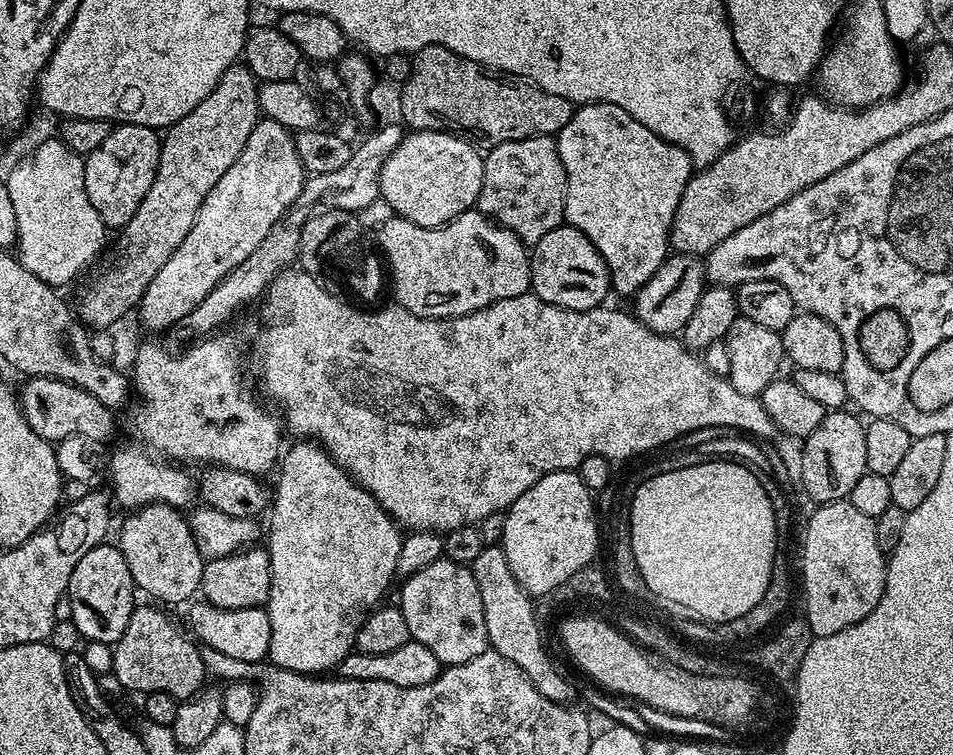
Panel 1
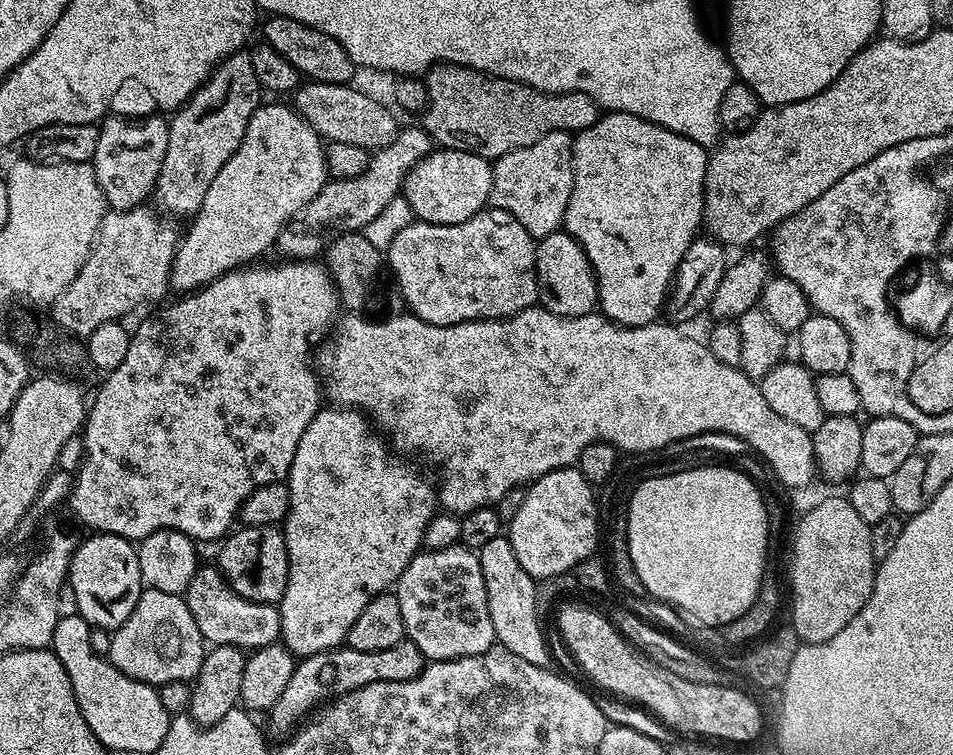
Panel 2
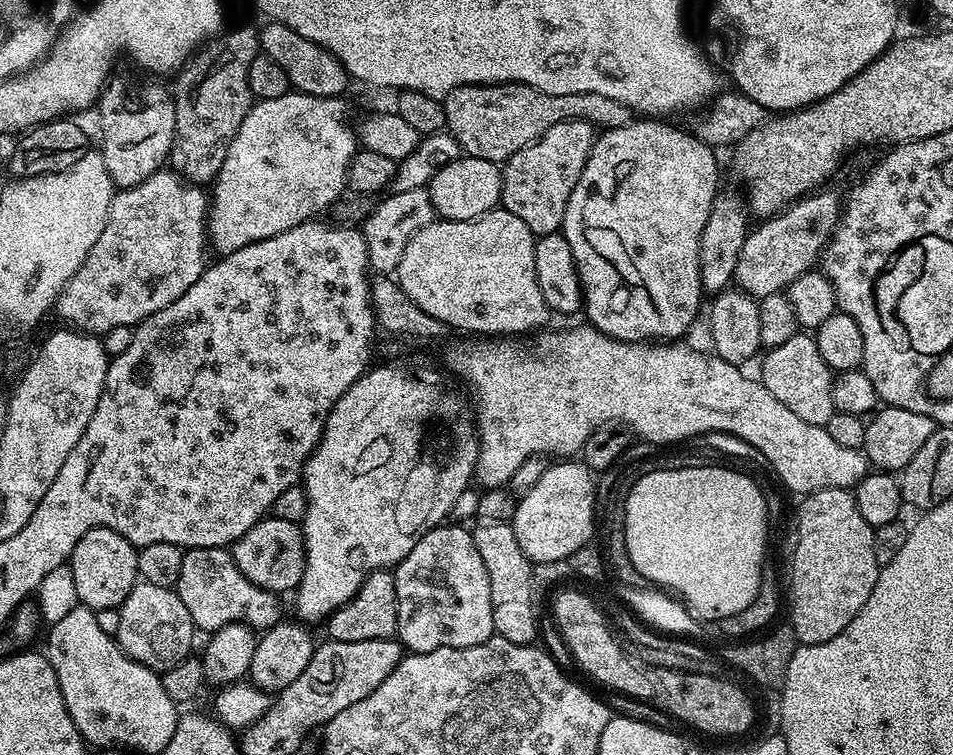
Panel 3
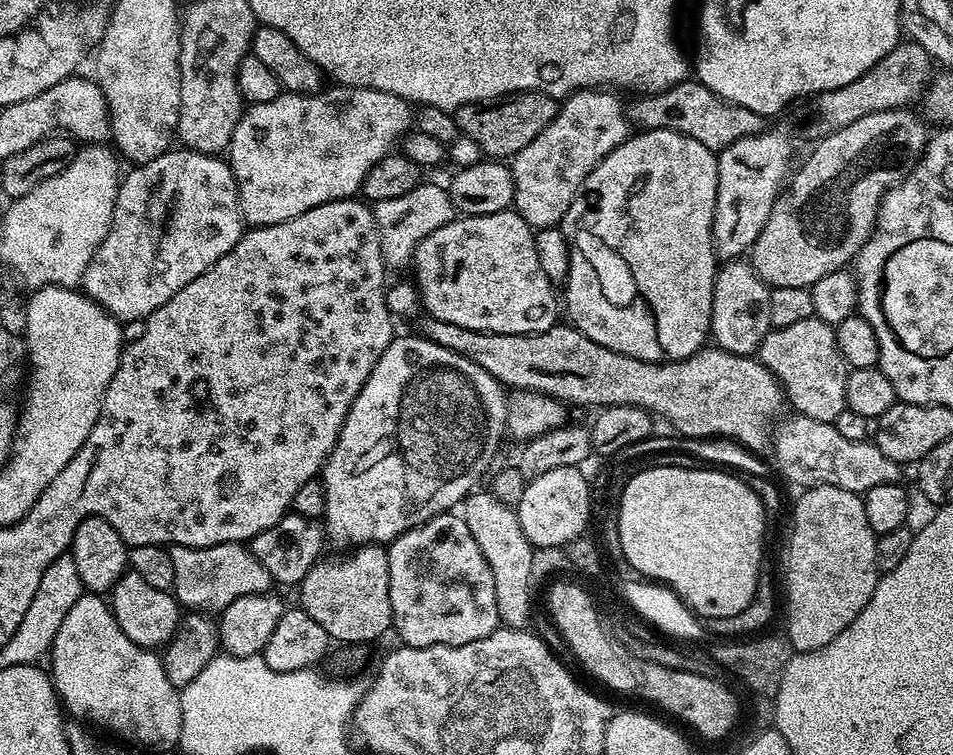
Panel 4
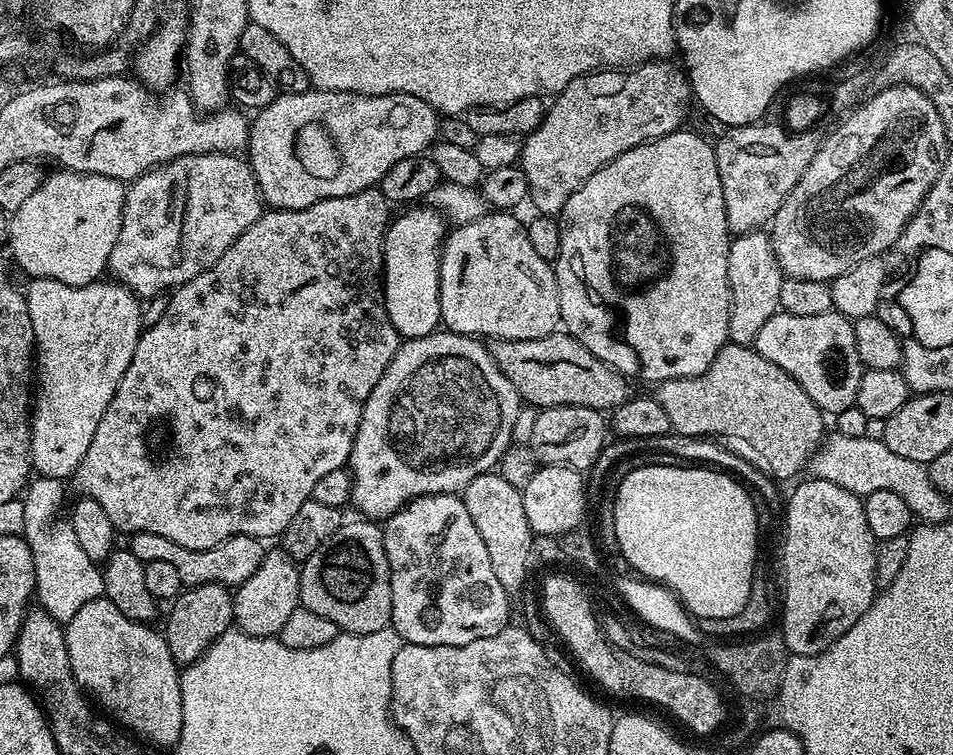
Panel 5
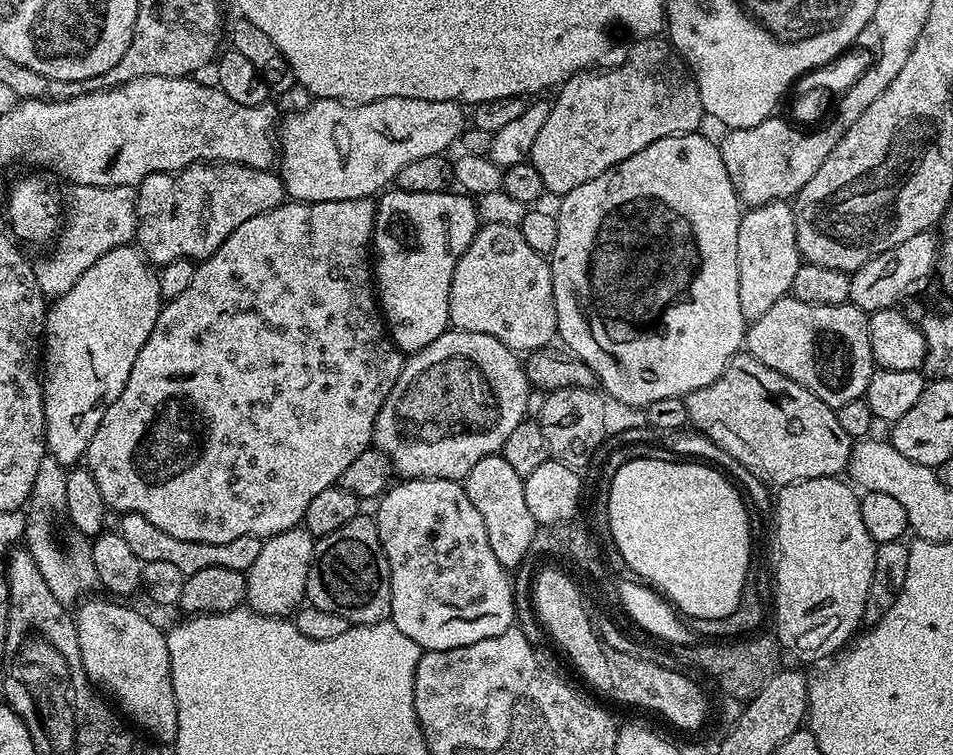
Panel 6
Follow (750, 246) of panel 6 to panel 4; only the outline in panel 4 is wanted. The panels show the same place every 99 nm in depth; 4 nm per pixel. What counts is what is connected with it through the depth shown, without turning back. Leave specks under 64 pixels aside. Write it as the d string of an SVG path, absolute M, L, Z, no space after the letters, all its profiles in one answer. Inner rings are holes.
M747 259L725 260L716 269L714 302L712 303L711 339L715 347L739 356L756 356L762 338L771 332L770 294L772 288L764 283Z

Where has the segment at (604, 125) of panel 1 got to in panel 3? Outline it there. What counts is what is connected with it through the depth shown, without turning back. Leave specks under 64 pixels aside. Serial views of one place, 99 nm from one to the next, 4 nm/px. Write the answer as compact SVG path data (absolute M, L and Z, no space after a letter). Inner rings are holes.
M636 118L626 126L603 129L590 150L590 158L586 158L582 178L578 178L574 194L570 194L570 202L566 202L562 235L566 242L570 242L570 250L574 254L574 262L580 275L580 289L584 292L583 315L588 315L587 323L591 327L615 340L676 342L687 337L684 335L687 334L688 327L695 322L696 315L700 312L700 239L706 226L706 218L710 218L712 204L718 195L716 183L720 180L720 168L716 165L717 153L709 145L703 144L691 131L683 132L668 123L672 122L665 122L660 118Z

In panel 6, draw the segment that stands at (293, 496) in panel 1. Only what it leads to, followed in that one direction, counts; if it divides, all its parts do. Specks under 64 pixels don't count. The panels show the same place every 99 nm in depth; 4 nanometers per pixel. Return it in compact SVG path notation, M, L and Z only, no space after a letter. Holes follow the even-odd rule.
M459 330L443 332L441 336L434 338L434 342L430 342L430 346L411 353L405 359L402 370L398 374L398 382L394 382L390 394L386 394L386 402L382 402L382 410L378 410L378 418L374 422L372 444L388 455L388 460L397 477L406 480L442 478L443 480L463 481L464 476L470 474L470 470L474 470L477 462L482 462L482 458L497 455L503 449L506 438L510 438L510 430L514 430L514 426L518 426L526 419L526 413L529 411L527 406L529 389L528 376L524 373L521 357L510 351L502 342L498 342L498 338L490 338L490 334L474 334Z

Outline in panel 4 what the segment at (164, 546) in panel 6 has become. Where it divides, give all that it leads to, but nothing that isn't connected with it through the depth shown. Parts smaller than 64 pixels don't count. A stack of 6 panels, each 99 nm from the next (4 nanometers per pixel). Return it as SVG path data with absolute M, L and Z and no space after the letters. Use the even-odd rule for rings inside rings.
M226 542L218 546L206 546L205 548L191 548L190 546L171 545L168 548L170 562L174 562L174 586L171 591L174 593L176 603L188 610L195 610L205 614L219 614L224 611L230 602L238 602L238 598L246 598L250 594L262 594L272 592L274 581L270 570L254 558L251 547L243 543L235 544Z

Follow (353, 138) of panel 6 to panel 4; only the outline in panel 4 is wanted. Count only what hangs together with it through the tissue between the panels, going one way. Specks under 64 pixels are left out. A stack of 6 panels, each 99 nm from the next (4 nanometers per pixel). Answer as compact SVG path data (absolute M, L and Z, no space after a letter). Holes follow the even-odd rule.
M330 88L310 96L284 90L274 102L250 104L241 111L226 159L236 179L245 225L290 222L314 206L355 197L370 166L413 131L414 108L408 101L386 90Z

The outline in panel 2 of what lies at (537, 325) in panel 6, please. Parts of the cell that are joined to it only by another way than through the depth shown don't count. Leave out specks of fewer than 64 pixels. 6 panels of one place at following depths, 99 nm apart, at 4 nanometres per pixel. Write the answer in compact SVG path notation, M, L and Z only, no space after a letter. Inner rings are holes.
M489 207L483 212L474 214L474 218L466 218L466 222L457 224L425 224L423 222L413 222L404 229L398 231L386 249L386 264L392 267L392 272L396 275L396 284L400 287L400 292L404 295L404 300L409 304L411 315L422 318L431 324L438 326L450 326L451 324L461 324L471 320L499 320L501 316L512 316L516 312L521 312L533 307L537 303L538 293L536 290L536 245L532 235L510 214L506 214L500 208Z

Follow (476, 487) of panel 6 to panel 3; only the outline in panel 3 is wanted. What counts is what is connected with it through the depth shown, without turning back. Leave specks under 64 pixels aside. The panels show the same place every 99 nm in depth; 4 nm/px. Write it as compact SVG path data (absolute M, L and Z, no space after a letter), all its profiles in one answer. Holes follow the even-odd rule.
M477 523L475 527L471 529L472 541L478 554L482 554L482 562L486 562L486 574L490 574L490 606L494 614L495 635L515 644L532 644L538 636L537 626L532 623L532 607L536 604L531 596L533 563L522 554L522 546L518 546L511 523Z

